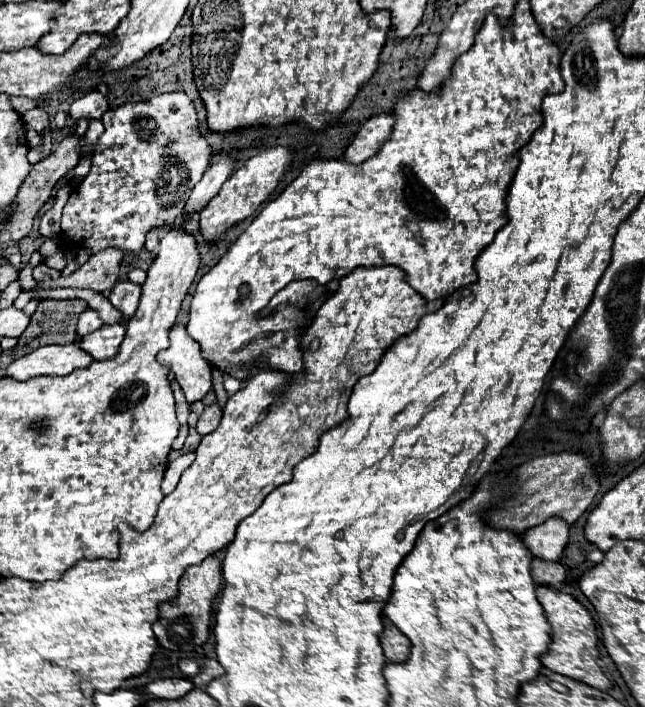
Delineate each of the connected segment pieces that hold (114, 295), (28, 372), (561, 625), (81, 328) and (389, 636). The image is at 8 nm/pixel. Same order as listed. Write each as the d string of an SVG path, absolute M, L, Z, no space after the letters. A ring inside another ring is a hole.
M123 281L113 287L109 301L123 315L123 323L127 323L135 315L139 307L139 297L141 297L141 285L135 285L131 281Z
M45 345L19 357L7 367L7 377L27 381L39 375L69 375L79 367L89 367L93 357L77 345Z
M537 587L535 593L537 593L537 599L543 605L543 613L551 625L549 651L539 657L543 667L551 669L553 673L575 679L583 685L595 687L599 691L607 691L611 687L611 681L603 675L601 667L597 665L597 659L599 659L597 633L595 633L595 623L593 623L589 611L575 597L565 595L561 591L555 591L549 587Z
M89 307L79 315L79 325L77 325L77 333L79 333L79 337L83 337L83 335L87 335L87 333L93 333L93 331L97 331L99 327L103 325L103 321L99 319L99 315L97 315L97 311L91 311Z
M383 617L383 631L379 635L381 647L383 647L383 655L387 661L391 663L403 663L409 657L409 649L411 643L409 639L397 631L395 625L391 625L391 621L387 617Z

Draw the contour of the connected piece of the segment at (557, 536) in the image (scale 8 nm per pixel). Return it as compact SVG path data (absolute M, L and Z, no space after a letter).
M547 519L539 527L531 527L523 535L525 547L533 557L543 561L557 561L567 545L569 525L563 519Z

